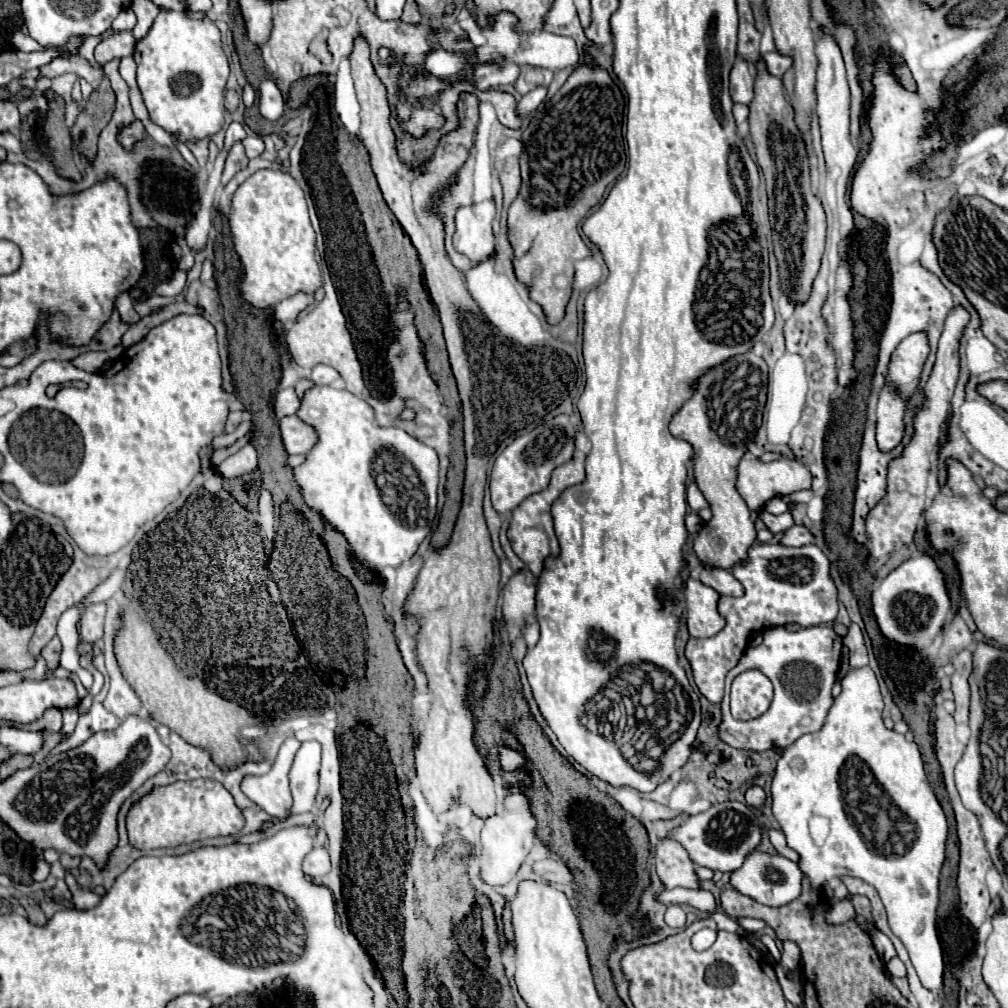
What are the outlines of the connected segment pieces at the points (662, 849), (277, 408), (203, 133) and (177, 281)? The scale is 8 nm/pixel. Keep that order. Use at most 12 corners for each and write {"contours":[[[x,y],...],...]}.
{"contours":[[[660,840],[656,874],[666,890],[698,888],[688,852]],[[276,392],[274,414],[278,418],[298,410],[294,392]],[[164,10],[136,42],[150,120],[180,142],[224,126],[210,18]],[[178,270],[170,280],[154,288],[158,296],[182,292],[186,272]]]}

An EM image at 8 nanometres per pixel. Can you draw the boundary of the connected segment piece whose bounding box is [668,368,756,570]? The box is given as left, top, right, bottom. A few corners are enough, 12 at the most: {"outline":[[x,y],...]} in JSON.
{"outline":[[716,368],[696,380],[668,430],[692,444],[694,482],[712,510],[694,552],[728,570],[756,540],[736,490],[746,450],[710,428]]}

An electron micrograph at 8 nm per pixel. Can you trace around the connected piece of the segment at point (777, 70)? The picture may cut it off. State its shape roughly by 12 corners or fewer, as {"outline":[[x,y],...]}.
{"outline":[[776,52],[762,54],[766,70],[780,78],[792,60],[776,56]]}

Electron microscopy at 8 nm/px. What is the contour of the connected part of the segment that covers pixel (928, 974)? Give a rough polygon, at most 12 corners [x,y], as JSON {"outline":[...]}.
{"outline":[[870,666],[780,756],[772,814],[824,886],[872,884],[922,984],[946,816]]}

